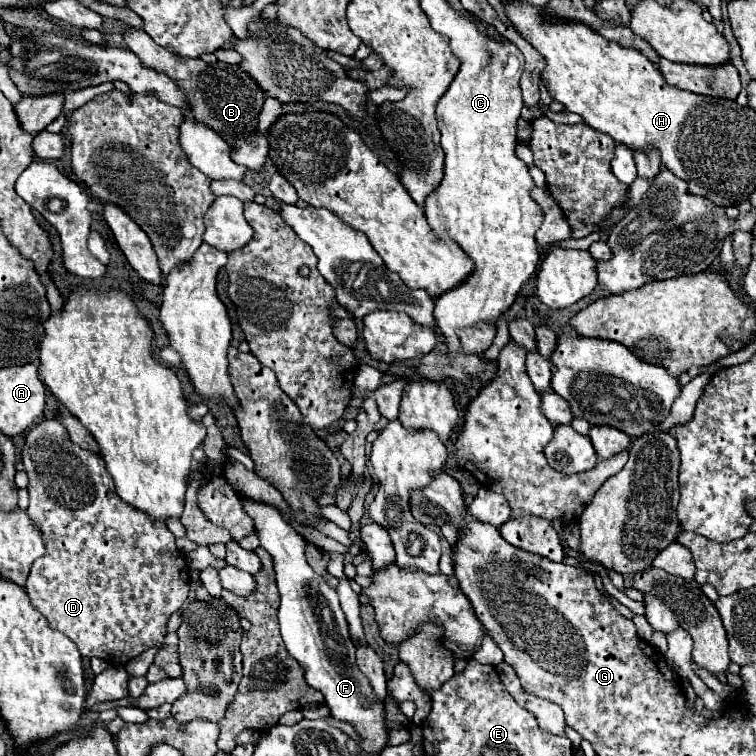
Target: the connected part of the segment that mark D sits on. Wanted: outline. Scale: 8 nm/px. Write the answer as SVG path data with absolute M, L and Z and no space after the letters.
M52 412L52 416L44 418L40 424L32 426L30 432L24 436L24 446L22 446L22 464L24 470L28 474L28 494L30 494L30 506L28 506L28 516L34 522L34 526L40 530L42 534L42 542L46 546L46 556L38 558L32 564L28 582L26 582L26 592L30 596L30 604L46 618L48 626L52 626L54 630L66 634L80 650L82 656L88 658L102 658L110 664L126 664L128 660L140 656L144 650L148 648L160 648L164 646L164 636L166 636L166 624L168 618L174 610L178 610L182 606L182 602L188 596L188 566L186 566L186 558L184 554L176 548L176 538L174 534L166 528L164 522L150 522L150 518L146 518L146 514L142 514L140 510L134 510L134 506L126 506L126 502L122 502L122 498L118 498L116 490L114 490L114 480L110 478L104 458L92 452L82 450L78 444L74 444L68 436L68 430L60 424L58 420L58 412Z

